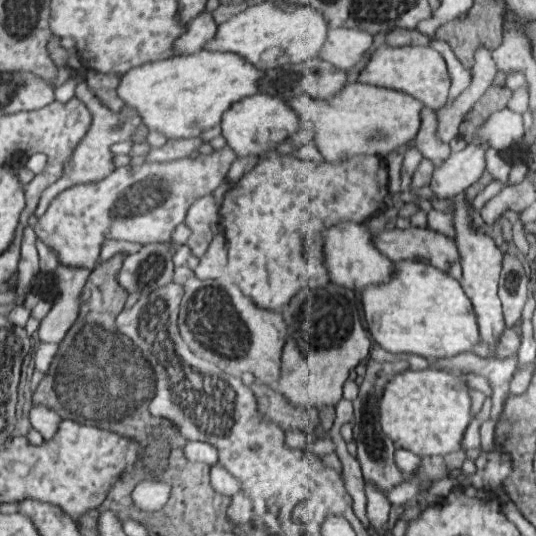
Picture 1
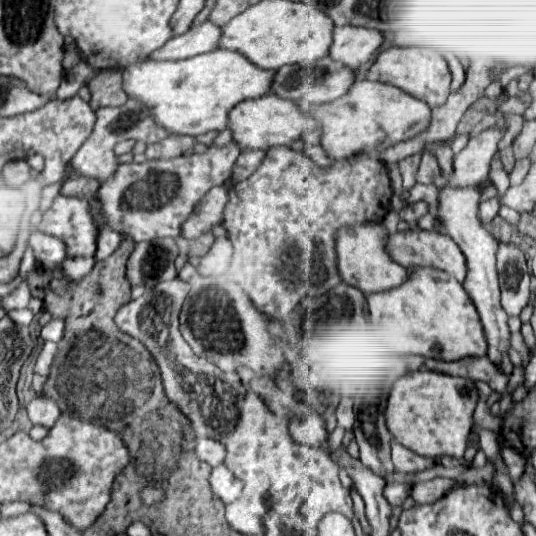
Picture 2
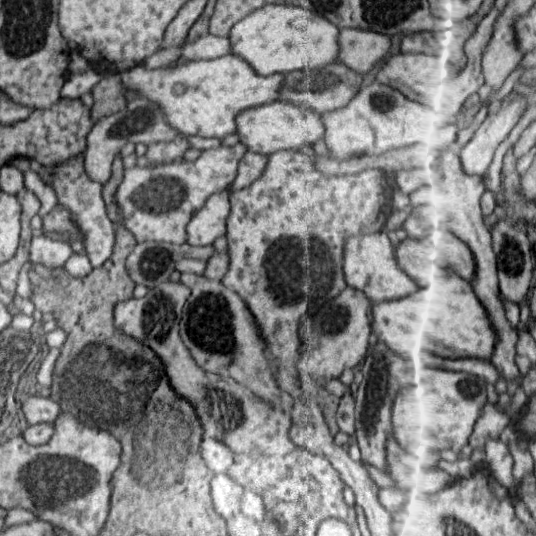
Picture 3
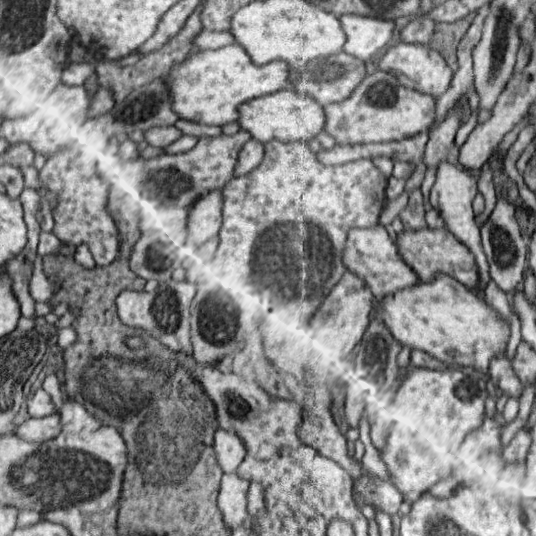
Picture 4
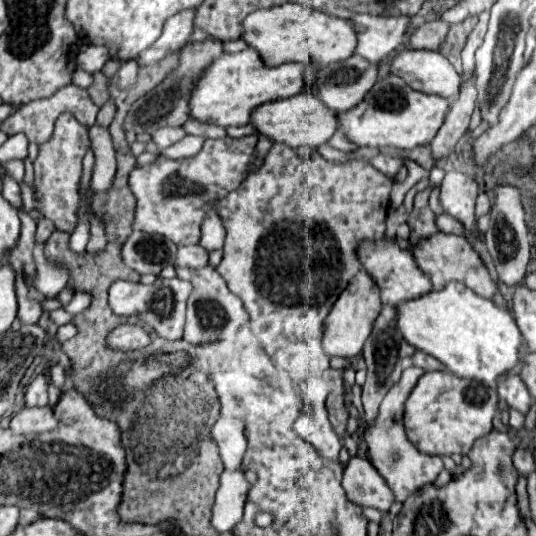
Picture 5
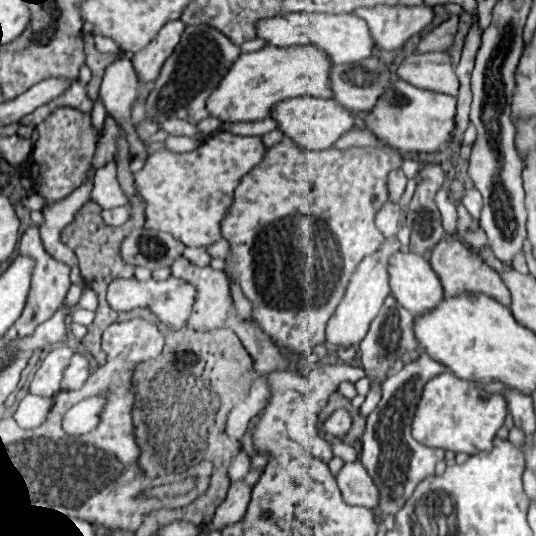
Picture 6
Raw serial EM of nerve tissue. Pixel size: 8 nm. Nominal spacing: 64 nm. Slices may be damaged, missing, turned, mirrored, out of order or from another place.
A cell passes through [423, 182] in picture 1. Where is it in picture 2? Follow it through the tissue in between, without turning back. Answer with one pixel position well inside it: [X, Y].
[429, 169]

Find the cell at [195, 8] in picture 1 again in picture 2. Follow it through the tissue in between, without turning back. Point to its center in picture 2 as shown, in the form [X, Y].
[193, 3]

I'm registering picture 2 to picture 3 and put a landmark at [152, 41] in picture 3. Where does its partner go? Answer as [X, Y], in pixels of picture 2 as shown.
[153, 35]

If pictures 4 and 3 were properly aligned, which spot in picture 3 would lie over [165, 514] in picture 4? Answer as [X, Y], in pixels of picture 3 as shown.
[159, 516]

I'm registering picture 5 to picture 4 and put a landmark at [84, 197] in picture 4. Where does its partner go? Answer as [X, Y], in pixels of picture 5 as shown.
[78, 193]

